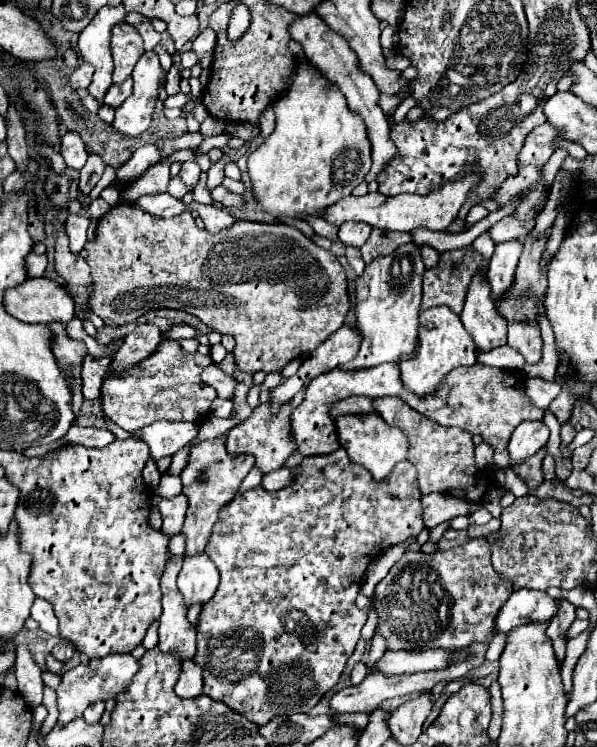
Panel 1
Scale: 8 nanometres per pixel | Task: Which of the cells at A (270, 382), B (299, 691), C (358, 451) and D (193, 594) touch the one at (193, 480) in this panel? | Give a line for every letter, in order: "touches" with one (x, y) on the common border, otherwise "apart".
A: apart
B: touches (217, 519)
C: apart
D: touches (194, 554)

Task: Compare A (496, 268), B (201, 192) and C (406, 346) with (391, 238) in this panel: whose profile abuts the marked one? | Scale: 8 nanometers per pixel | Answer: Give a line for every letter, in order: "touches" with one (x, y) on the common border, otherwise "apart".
A: apart
B: apart
C: touches (387, 254)

